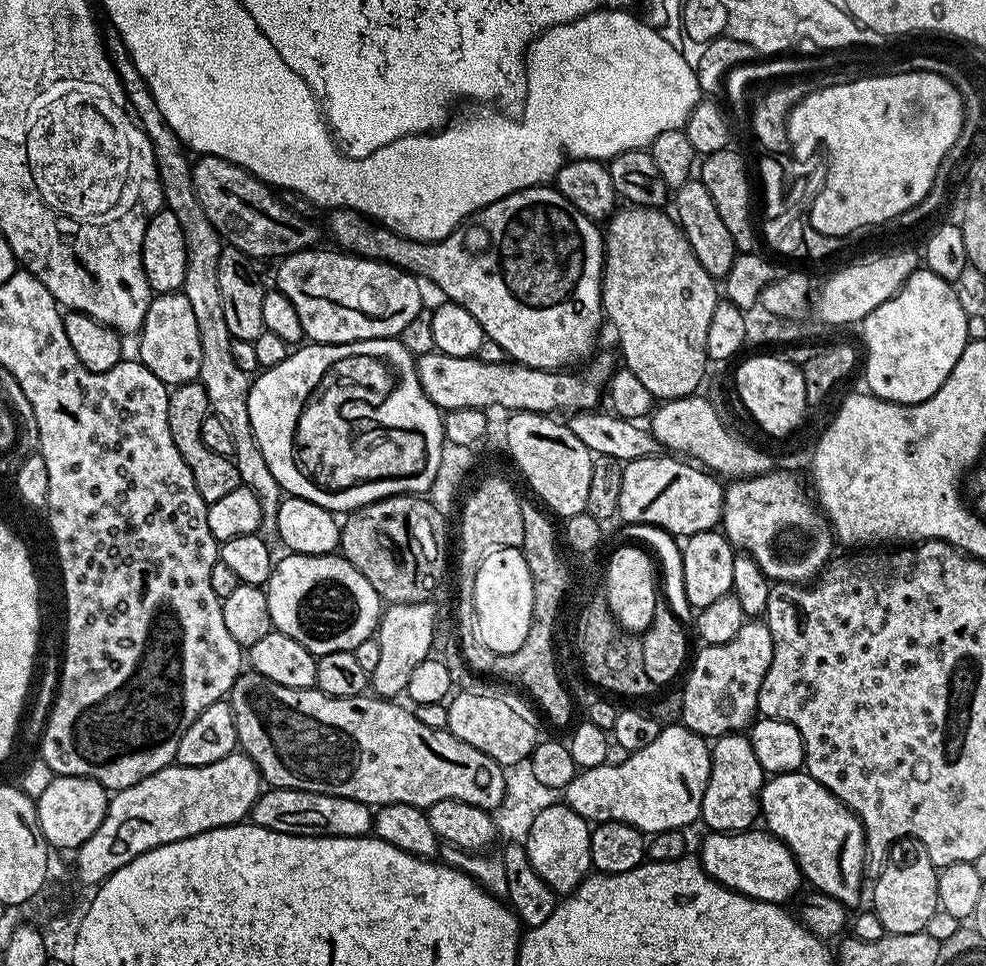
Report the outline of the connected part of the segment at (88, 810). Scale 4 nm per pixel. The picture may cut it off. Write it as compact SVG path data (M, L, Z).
M56 776L40 797L36 798L36 813L44 840L53 849L72 848L79 850L102 826L102 818L108 809L110 796L97 780L85 776Z

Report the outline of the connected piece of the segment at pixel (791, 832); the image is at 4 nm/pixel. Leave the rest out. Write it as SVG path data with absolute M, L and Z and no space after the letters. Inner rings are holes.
M807 771L782 772L765 779L760 810L762 820L768 823L767 831L792 851L801 877L807 883L809 880L815 891L834 898L849 910L861 907L860 895L866 892L864 828L837 796Z

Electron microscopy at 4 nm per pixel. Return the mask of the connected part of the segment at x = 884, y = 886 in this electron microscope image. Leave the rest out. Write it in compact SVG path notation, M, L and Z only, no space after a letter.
M905 838L896 841L888 850L888 858L884 861L884 868L880 871L879 876L875 877L873 886L870 888L870 896L872 892L871 911L878 914L879 920L882 922L885 933L888 934L914 934L915 932L924 931L926 922L930 922L930 918L934 918L934 914L940 907L940 899L938 898L938 882L936 881L938 870L930 862L930 854L926 854L926 846L922 846L922 842Z

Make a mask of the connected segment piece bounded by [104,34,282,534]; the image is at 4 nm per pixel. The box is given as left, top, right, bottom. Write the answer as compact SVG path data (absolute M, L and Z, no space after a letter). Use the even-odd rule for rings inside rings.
M115 34L104 36L104 46L108 49L109 58L112 59L112 68L120 76L124 97L128 100L135 123L139 124L150 138L164 195L164 208L172 212L174 218L178 218L178 226L182 226L182 238L186 238L186 278L182 294L194 309L194 318L198 321L198 338L202 341L202 370L198 382L206 390L211 415L218 417L226 426L226 430L230 430L230 438L234 442L230 458L236 464L241 485L249 488L262 506L263 531L269 532L268 534L275 533L282 489L278 478L270 474L270 466L266 466L266 458L262 458L262 446L258 446L258 438L254 438L254 426L250 426L248 405L250 376L234 362L234 353L230 351L232 335L230 326L226 326L226 314L222 310L222 294L218 290L218 258L226 246L225 242L218 234L218 230L214 230L210 218L206 218L202 206L198 203L198 194L194 194L193 161L186 151L186 145L180 141L178 134L174 134L166 118L162 118L162 110L158 110L158 102L154 102L154 94L150 94L150 86L146 86L142 74L138 74L126 46Z

